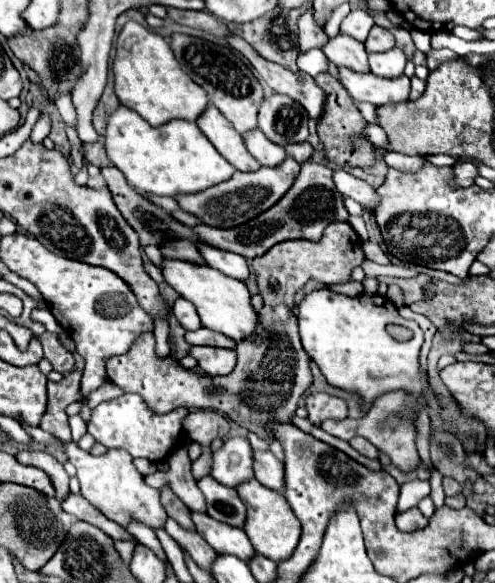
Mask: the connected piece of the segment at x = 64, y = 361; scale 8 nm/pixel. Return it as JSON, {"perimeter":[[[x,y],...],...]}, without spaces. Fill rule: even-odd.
{"perimeter":[[[45,331],[39,341],[41,341],[41,345],[43,345],[45,359],[51,361],[51,365],[53,365],[55,371],[59,371],[59,373],[63,373],[63,375],[69,373],[69,371],[73,371],[73,365],[75,365],[73,353],[67,351],[67,349],[61,345],[61,341],[59,341],[59,337],[57,337],[55,333],[47,333],[47,331]]]}

